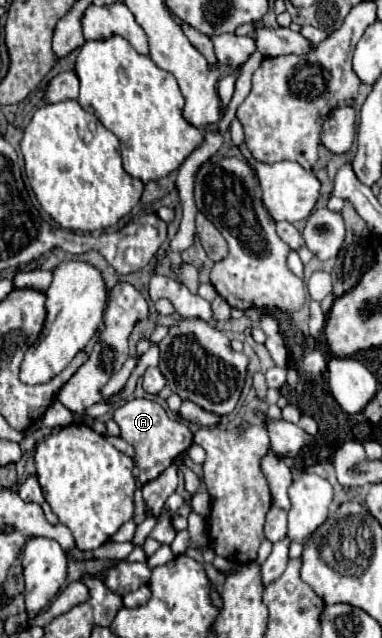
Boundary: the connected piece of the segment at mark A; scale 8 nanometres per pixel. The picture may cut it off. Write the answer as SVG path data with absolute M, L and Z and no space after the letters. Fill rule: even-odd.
M132 399L132 401L126 401L124 405L116 407L114 421L120 427L120 437L124 441L128 441L136 451L138 479L142 483L156 479L180 453L184 453L192 445L190 429L186 425L182 425L180 421L172 421L168 417L168 413L150 399Z

